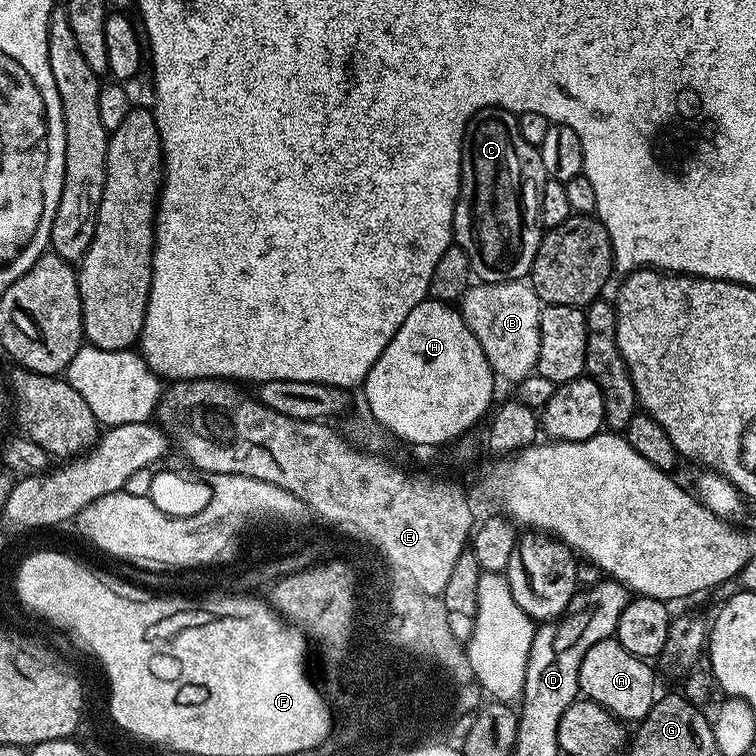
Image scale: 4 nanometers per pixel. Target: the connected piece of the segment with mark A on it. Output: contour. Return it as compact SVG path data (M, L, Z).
M615 638L598 642L590 646L590 650L586 650L586 658L582 658L582 666L578 670L580 696L602 706L621 722L644 720L658 699L657 673L654 668L652 673L651 667L653 665L649 661L630 654L630 650L626 650L626 646L619 644Z

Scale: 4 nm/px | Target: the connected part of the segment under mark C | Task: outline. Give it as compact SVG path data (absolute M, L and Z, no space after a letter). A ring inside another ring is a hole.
M483 108L466 126L458 167L460 197L456 199L452 234L469 256L471 271L486 284L524 280L532 271L542 237L540 190L546 177L539 147L522 138L517 113Z

